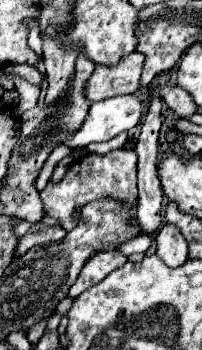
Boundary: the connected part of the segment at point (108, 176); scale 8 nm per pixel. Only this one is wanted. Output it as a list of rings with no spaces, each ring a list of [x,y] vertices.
[[[112,150],[104,156],[100,154],[84,154],[82,158],[78,158],[68,172],[64,174],[64,178],[60,182],[52,182],[48,180],[46,188],[40,192],[40,200],[44,204],[44,214],[58,220],[58,224],[64,230],[72,230],[78,220],[80,220],[80,212],[86,204],[90,204],[92,200],[100,200],[100,198],[112,198],[118,200],[122,204],[128,206],[130,214],[134,214],[136,208],[136,152],[134,150]]]

